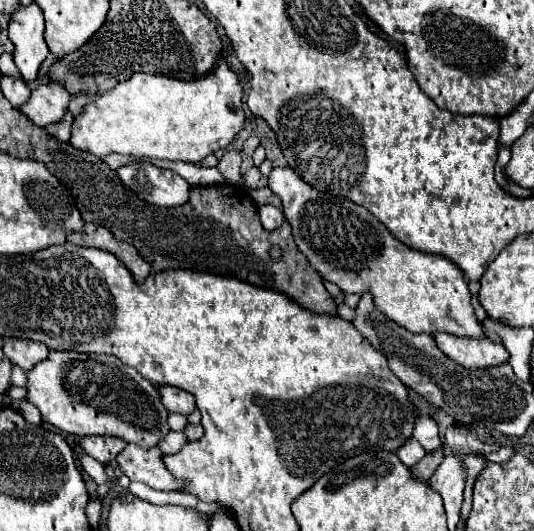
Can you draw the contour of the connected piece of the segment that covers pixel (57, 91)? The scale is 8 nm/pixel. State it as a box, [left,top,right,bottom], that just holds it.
[19,83,71,127]

